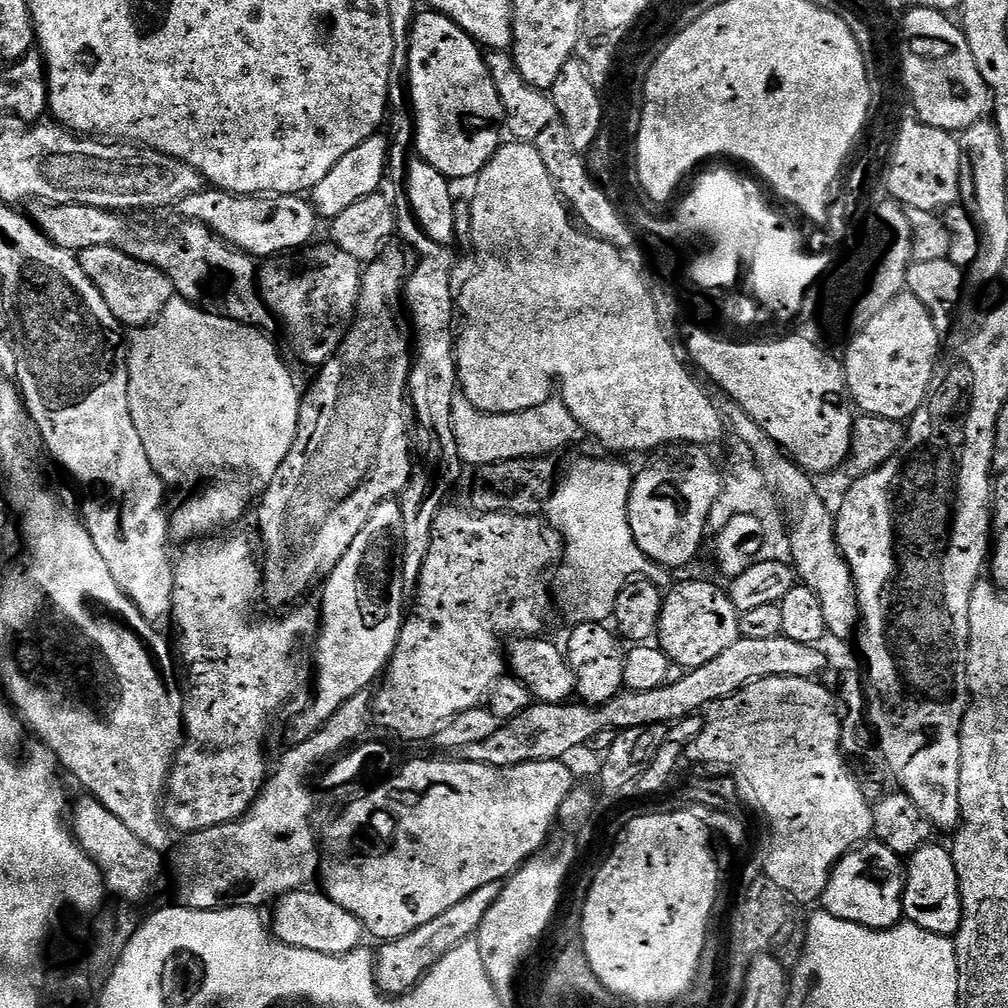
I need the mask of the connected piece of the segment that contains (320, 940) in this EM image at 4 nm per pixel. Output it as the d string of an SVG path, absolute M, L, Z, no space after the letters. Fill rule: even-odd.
M307 888L288 892L277 900L273 907L274 922L272 921L275 938L291 948L312 950L331 956L345 956L346 953L355 952L366 938L361 921L322 892L312 891L313 889Z

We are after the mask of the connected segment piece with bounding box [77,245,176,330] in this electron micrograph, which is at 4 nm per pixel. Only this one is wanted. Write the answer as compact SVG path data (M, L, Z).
M117 245L87 247L77 255L77 260L83 273L91 281L99 283L100 293L106 298L112 316L123 327L135 330L152 324L169 302L175 299L176 291L169 275L133 258Z

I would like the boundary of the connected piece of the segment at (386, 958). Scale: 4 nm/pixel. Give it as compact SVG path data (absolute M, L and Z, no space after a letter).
M499 883L482 886L474 894L462 898L462 902L450 906L450 910L438 914L438 918L426 922L426 926L418 926L418 930L397 940L381 943L380 953L377 951L374 956L376 982L380 991L392 998L411 992L446 953L479 933L482 920L486 918L486 912L494 906L500 890Z

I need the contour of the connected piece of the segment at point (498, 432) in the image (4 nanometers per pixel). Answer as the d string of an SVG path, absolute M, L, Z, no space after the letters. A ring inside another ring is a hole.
M460 398L452 407L452 417L454 438L458 442L458 452L465 465L483 466L531 456L548 458L556 454L552 452L566 447L578 433L574 414L570 414L568 407L559 398L514 414L480 412L470 401Z

